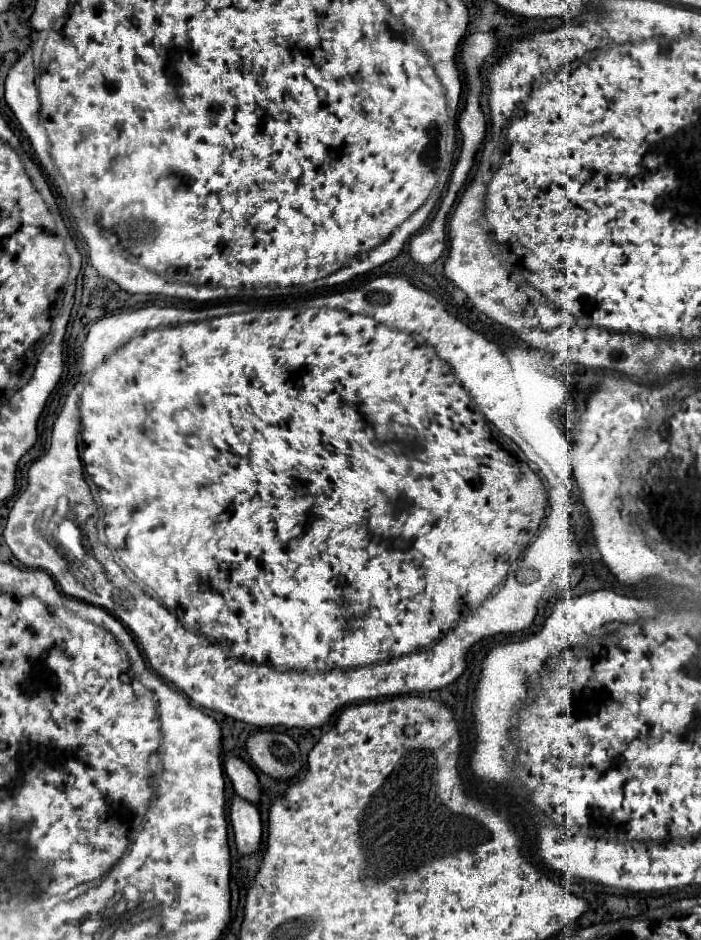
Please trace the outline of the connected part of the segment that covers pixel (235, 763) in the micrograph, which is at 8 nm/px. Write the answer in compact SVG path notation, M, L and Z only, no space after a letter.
M227 753L227 755L225 755L225 763L223 763L223 765L225 765L227 777L229 777L231 783L233 783L233 789L235 789L241 797L245 797L247 801L257 803L261 791L259 791L259 781L257 781L257 775L253 773L253 769L251 769L243 759L239 759L239 757L233 755L233 753Z

